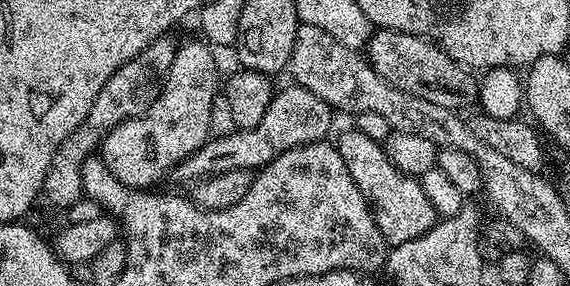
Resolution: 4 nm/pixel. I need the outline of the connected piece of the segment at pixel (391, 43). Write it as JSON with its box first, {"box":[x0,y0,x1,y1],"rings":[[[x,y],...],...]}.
{"box":[367,30,478,109],"rings":[[[374,30],[369,36],[367,58],[379,77],[415,97],[423,97],[423,101],[435,101],[435,105],[462,109],[478,98],[478,80],[473,80],[469,76],[472,74],[454,61],[438,43],[432,43],[421,35]]]}

